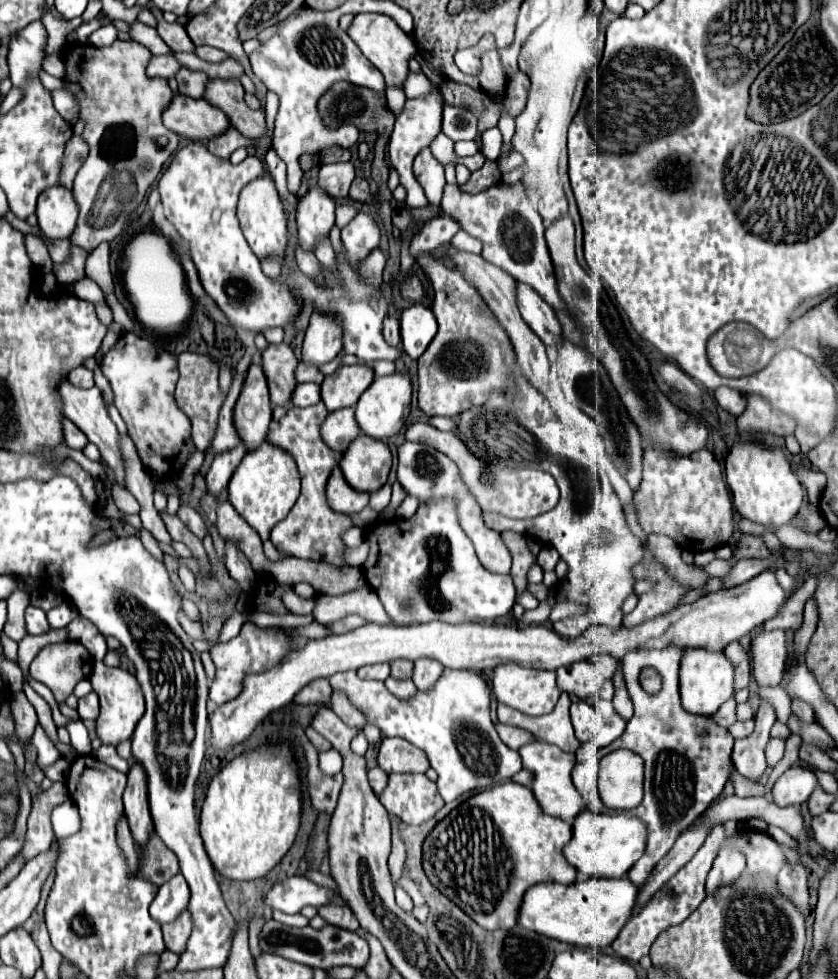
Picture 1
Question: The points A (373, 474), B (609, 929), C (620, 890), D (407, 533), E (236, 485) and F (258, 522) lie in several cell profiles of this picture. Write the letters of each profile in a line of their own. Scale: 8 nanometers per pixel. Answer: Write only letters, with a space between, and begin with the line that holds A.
A
B C
D
E F

